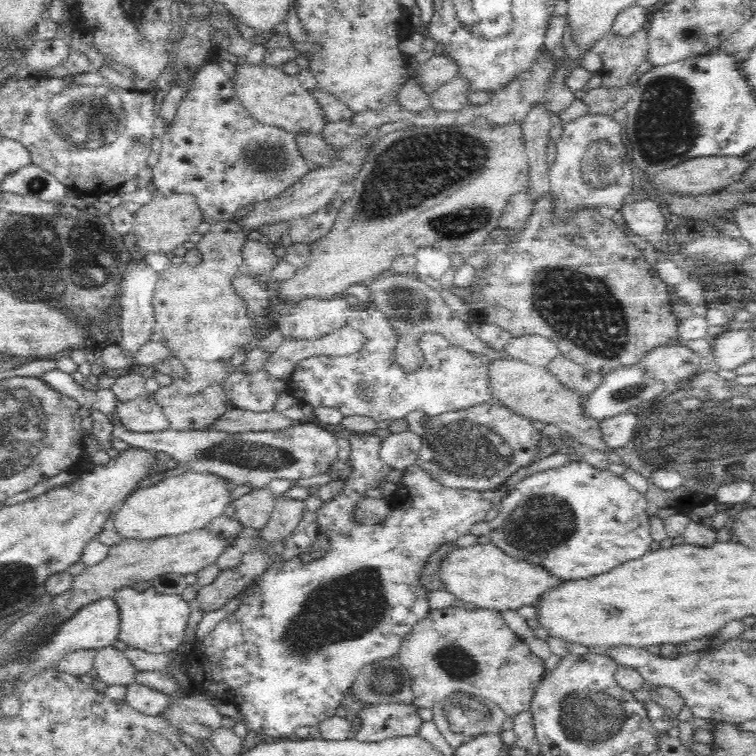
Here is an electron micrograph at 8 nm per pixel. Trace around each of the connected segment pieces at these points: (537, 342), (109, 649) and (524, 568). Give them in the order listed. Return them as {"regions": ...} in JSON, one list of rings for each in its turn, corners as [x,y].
{"regions":[[[[540,335],[512,337],[504,351],[510,358],[537,367],[545,367],[559,353],[558,347],[552,340]]],[[[110,644],[95,650],[95,662],[93,667],[96,668],[98,672],[97,678],[108,685],[118,684],[127,686],[134,683],[134,674],[136,674],[135,667],[132,665],[132,662],[126,658],[124,650],[118,650],[118,648],[114,648],[112,645],[113,644]]],[[[492,542],[460,547],[451,552],[441,566],[441,576],[446,590],[454,593],[460,601],[498,612],[536,606],[542,598],[546,598],[546,594],[560,590],[566,583],[545,566],[510,556]]]]}

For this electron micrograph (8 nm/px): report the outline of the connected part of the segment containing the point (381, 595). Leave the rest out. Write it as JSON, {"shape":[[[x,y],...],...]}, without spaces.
{"shape":[[[350,435],[349,443],[351,444],[351,454],[348,461],[353,465],[353,471],[347,479],[347,485],[344,490],[333,500],[324,503],[316,512],[317,523],[319,528],[327,530],[331,538],[330,550],[321,558],[314,559],[311,562],[304,562],[299,557],[290,558],[290,560],[276,561],[264,574],[255,579],[250,584],[252,589],[245,590],[240,596],[240,604],[233,614],[230,614],[217,624],[216,628],[209,634],[206,634],[200,642],[196,642],[191,652],[186,656],[188,663],[187,675],[192,681],[193,689],[200,693],[208,694],[211,698],[220,699],[236,705],[238,708],[240,722],[247,726],[250,731],[266,736],[272,736],[276,740],[285,740],[286,736],[296,733],[296,728],[312,727],[322,723],[324,720],[335,716],[336,710],[340,708],[344,694],[351,692],[356,684],[357,676],[360,670],[379,659],[389,658],[399,653],[402,642],[405,637],[413,630],[431,612],[430,594],[432,591],[422,584],[422,573],[430,562],[430,557],[442,545],[449,545],[458,542],[462,536],[470,534],[470,528],[478,522],[482,522],[486,518],[486,514],[490,510],[499,510],[505,498],[515,489],[517,484],[502,484],[488,490],[468,490],[468,489],[451,489],[440,485],[434,481],[430,474],[422,470],[418,465],[414,464],[410,468],[404,470],[401,480],[398,483],[399,490],[393,494],[391,498],[392,508],[390,514],[380,523],[368,525],[366,523],[356,523],[352,521],[351,511],[354,508],[354,502],[366,496],[365,491],[370,488],[380,486],[384,483],[384,478],[391,471],[391,468],[384,465],[379,457],[381,442],[380,436],[374,435]]]}

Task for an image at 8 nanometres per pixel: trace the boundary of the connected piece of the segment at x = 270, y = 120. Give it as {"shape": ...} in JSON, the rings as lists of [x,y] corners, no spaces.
{"shape":[[[237,65],[237,73],[232,79],[238,99],[250,115],[254,116],[261,124],[274,126],[283,132],[292,135],[310,134],[321,137],[328,126],[329,121],[324,115],[324,109],[320,107],[318,100],[310,90],[304,88],[296,76],[287,75],[279,67],[259,65]]]}

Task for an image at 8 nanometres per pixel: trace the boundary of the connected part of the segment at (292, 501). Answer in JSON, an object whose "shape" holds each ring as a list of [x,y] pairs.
{"shape":[[[274,495],[273,511],[268,524],[262,529],[260,540],[265,545],[275,541],[284,542],[285,538],[302,522],[306,511],[309,510],[304,500]]]}

